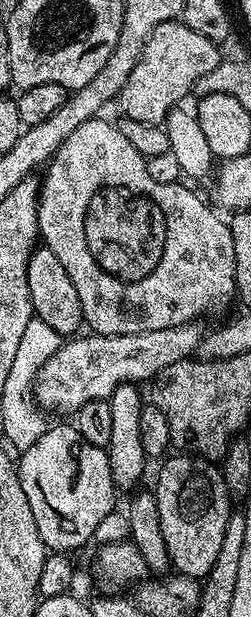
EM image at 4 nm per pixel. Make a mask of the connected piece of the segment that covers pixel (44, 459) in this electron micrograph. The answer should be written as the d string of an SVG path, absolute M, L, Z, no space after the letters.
M69 423L57 425L54 429L53 426L46 428L45 434L24 449L20 457L16 466L17 478L23 487L23 495L27 495L27 503L31 503L31 515L35 515L35 527L39 527L46 550L73 551L69 549L92 542L95 527L99 527L103 515L114 512L113 500L119 496L119 490L113 484L108 452L87 443L87 439L79 435L76 424Z

